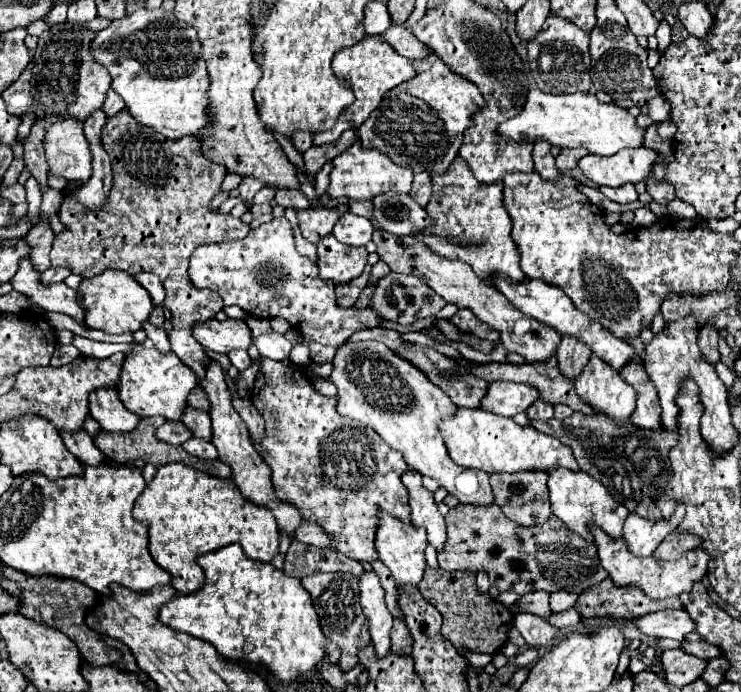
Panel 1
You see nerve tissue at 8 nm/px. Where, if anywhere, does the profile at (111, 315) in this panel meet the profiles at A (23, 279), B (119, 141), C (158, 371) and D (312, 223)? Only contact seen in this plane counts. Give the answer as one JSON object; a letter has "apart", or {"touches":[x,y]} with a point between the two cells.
{"A":{"touches":[81,305]},"B":{"touches":[111,269]},"C":"apart","D":"apart"}

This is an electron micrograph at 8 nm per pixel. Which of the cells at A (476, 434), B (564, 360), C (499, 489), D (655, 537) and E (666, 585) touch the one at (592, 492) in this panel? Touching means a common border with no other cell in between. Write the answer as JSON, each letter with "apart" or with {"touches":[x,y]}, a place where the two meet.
{"A":{"touches":[563,467]},"B":"apart","C":{"touches":[548,494]},"D":{"touches":[623,524]},"E":{"touches":[603,531]}}

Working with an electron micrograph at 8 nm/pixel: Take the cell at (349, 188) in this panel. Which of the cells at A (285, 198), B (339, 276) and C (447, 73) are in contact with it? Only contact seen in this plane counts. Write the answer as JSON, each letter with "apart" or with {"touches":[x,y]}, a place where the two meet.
{"A":"apart","B":"apart","C":{"touches":[388,156]}}

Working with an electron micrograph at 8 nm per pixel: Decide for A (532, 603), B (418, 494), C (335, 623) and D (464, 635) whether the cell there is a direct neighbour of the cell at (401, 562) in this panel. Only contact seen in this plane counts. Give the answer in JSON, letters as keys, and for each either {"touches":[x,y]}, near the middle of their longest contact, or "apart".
{"A":"apart","B":{"touches":[424,530]},"C":"apart","D":{"touches":[423,576]}}

